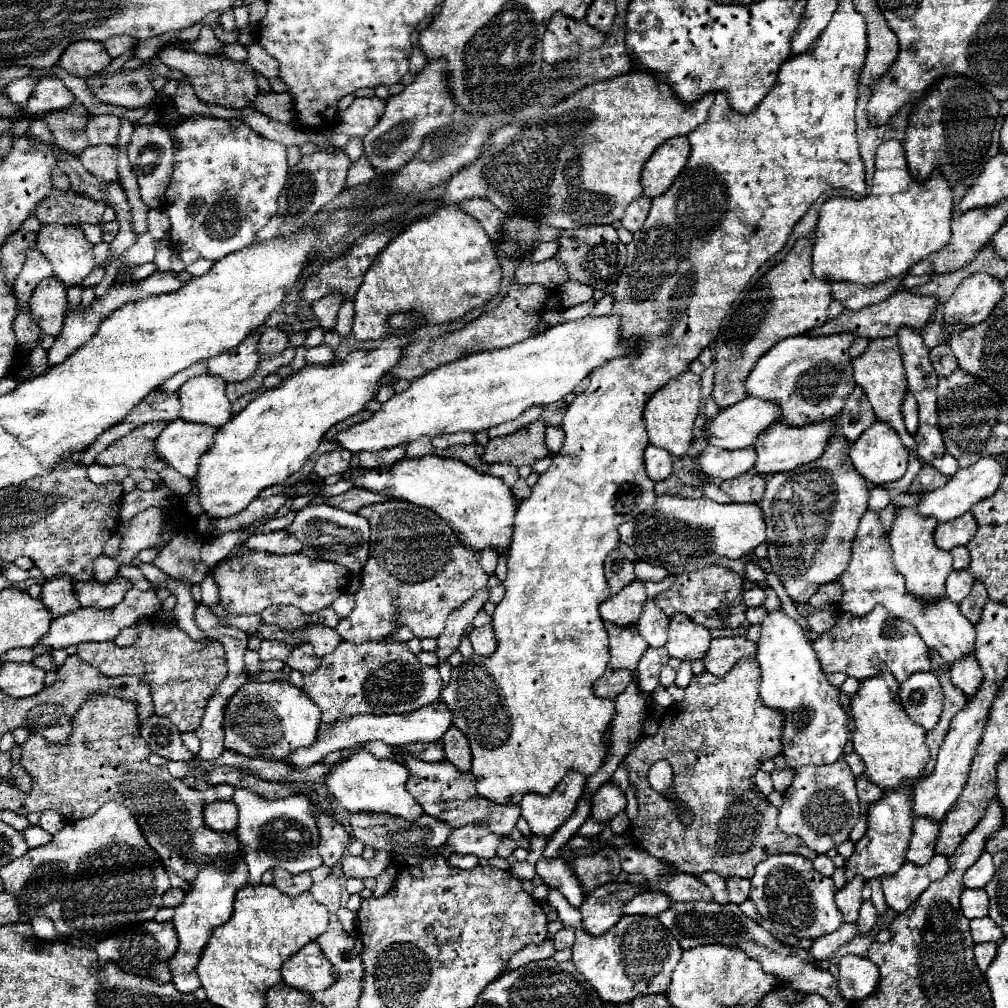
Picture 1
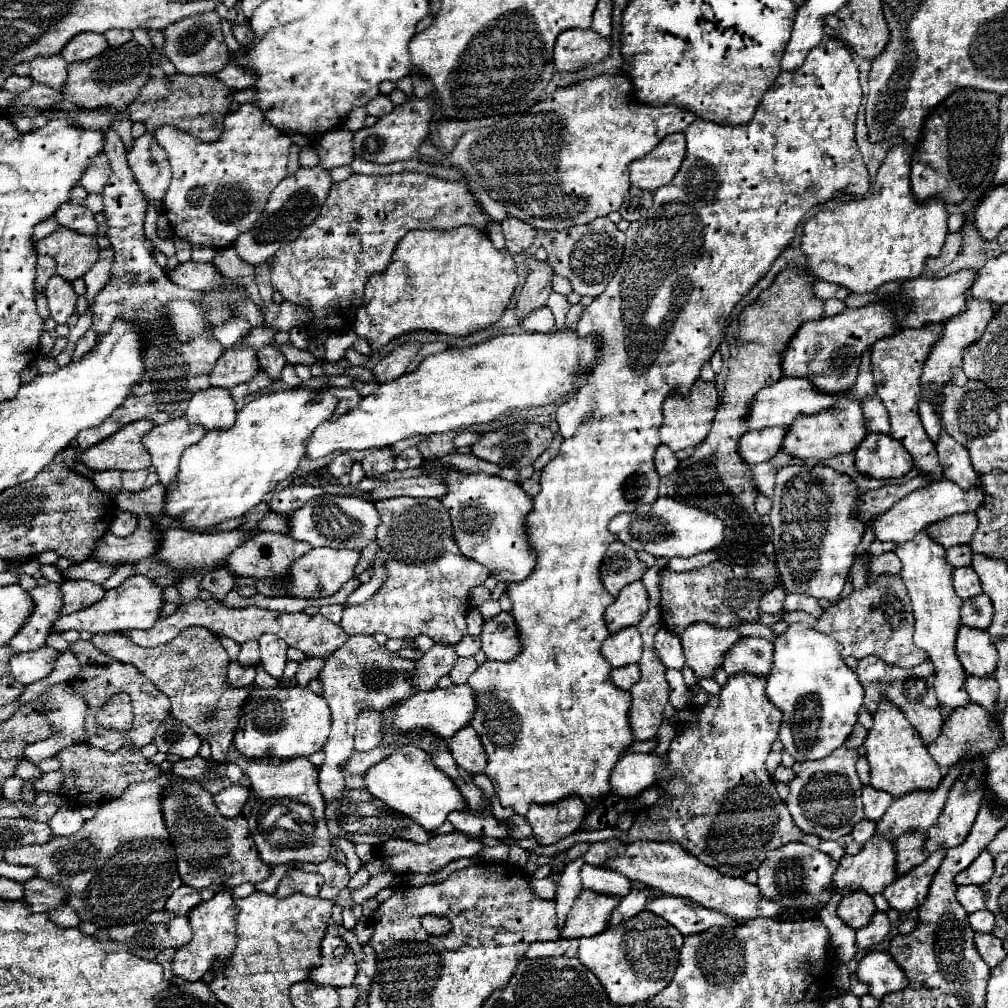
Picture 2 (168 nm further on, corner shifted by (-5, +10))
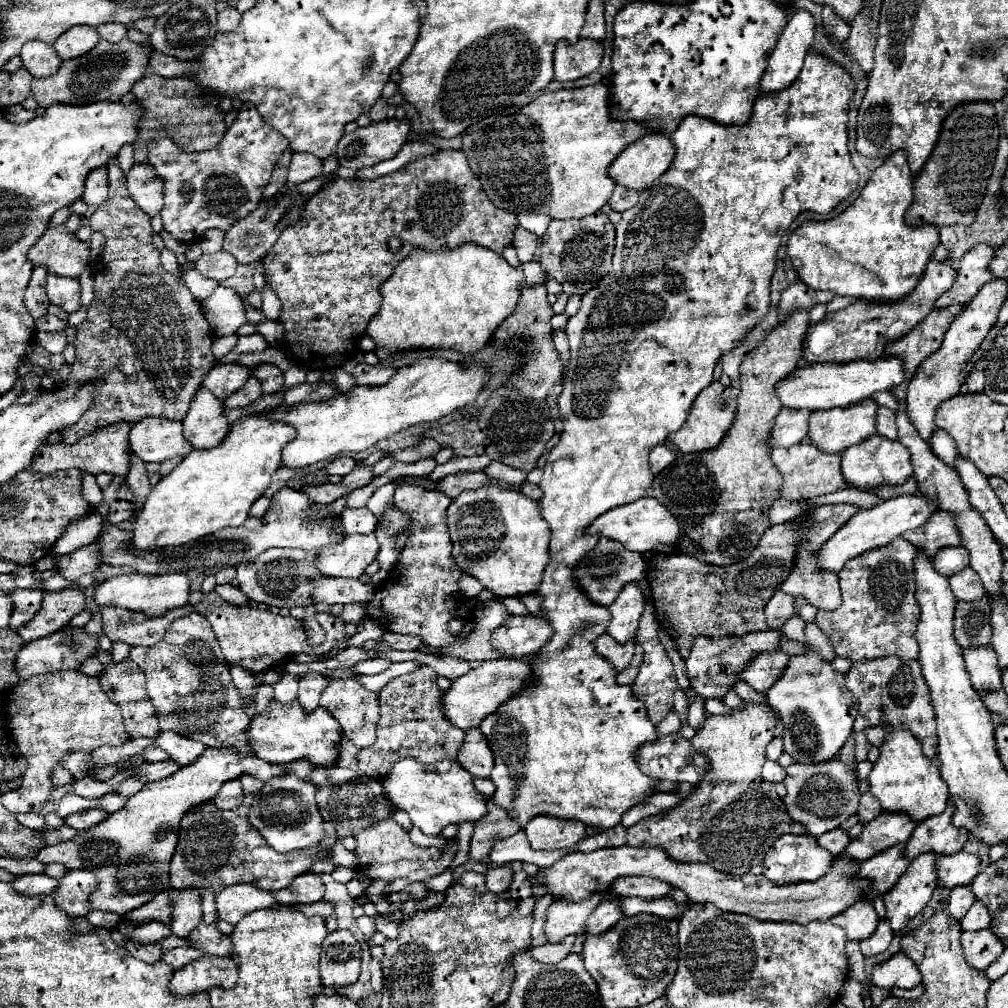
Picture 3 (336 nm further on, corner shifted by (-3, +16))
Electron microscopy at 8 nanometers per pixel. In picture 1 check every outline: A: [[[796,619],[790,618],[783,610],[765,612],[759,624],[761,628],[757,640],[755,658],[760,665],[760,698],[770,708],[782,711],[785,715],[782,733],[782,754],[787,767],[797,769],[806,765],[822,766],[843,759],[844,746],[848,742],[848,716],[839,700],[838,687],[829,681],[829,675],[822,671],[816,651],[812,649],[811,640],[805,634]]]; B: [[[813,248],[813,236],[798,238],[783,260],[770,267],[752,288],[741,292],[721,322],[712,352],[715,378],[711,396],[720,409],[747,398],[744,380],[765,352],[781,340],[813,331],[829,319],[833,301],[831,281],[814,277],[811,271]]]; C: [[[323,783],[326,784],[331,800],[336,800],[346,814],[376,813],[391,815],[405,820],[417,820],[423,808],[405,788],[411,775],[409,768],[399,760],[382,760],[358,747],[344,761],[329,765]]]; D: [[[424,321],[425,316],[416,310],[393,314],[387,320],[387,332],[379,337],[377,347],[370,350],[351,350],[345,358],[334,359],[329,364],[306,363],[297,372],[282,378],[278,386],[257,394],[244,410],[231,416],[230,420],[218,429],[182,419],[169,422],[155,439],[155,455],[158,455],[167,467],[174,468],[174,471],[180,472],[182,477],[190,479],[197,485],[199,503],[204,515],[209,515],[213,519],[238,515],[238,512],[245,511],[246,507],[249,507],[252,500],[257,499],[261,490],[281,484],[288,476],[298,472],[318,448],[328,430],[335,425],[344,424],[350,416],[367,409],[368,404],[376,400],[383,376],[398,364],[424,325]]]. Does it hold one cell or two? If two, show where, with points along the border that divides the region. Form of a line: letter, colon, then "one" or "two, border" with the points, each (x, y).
A: one
B: one
C: one
D: two, border (217, 429), (210, 447), (198, 460), (198, 467), (192, 478), (193, 480)

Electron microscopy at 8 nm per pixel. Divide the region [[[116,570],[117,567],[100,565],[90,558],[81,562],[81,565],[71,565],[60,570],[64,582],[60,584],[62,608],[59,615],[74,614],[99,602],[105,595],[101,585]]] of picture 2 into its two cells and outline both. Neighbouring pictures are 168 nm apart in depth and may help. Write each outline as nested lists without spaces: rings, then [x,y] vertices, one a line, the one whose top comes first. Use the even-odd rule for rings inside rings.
[[[88,558],[81,565],[71,565],[60,571],[66,580],[87,580],[102,585],[116,570],[117,567],[100,565]]]
[[[66,580],[60,584],[62,594],[62,608],[59,615],[74,614],[99,602],[105,595],[100,584],[87,580]]]

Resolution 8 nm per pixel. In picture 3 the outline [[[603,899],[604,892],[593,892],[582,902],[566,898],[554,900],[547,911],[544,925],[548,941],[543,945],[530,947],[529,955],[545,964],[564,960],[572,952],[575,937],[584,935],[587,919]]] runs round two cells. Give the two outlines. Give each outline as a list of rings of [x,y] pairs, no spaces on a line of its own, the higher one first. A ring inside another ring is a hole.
[[[593,892],[582,902],[566,898],[554,900],[547,911],[544,929],[548,943],[556,944],[570,935],[584,935],[591,913],[604,899],[604,892]]]
[[[570,935],[566,937],[561,942],[556,942],[556,944],[550,944],[548,942],[543,945],[530,947],[528,949],[529,955],[539,962],[544,962],[545,964],[553,964],[564,960],[568,954],[572,951],[573,942],[576,940],[576,936]]]

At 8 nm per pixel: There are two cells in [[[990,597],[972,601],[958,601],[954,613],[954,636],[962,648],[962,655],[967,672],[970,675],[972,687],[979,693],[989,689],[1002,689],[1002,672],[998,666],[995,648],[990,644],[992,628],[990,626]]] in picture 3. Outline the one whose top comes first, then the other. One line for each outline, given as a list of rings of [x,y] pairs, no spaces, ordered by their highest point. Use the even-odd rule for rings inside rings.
[[[990,597],[972,601],[958,601],[954,613],[954,636],[963,649],[970,646],[989,645],[992,628],[990,626]]]
[[[992,644],[963,648],[962,655],[975,690],[1002,689],[1002,672]]]

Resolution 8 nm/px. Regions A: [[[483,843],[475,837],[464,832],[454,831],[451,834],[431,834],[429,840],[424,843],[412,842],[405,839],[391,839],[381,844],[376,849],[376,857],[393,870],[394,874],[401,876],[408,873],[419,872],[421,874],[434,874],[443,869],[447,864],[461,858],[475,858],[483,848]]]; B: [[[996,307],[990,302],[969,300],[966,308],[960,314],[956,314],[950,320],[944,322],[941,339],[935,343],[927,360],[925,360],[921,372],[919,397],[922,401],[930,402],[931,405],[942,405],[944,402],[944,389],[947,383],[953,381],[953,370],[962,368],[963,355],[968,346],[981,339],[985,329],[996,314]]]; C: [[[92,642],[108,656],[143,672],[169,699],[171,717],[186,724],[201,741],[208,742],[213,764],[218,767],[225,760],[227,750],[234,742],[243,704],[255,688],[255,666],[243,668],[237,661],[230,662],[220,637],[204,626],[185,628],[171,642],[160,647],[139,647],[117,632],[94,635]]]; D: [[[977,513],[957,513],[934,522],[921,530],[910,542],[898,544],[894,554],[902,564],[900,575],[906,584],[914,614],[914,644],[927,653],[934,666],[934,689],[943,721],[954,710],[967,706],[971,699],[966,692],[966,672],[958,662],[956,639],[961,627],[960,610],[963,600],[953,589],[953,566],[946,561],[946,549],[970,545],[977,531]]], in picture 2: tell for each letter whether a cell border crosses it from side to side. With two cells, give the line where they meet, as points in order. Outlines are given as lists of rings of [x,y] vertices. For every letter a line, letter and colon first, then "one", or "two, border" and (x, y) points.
A: one
B: one
C: two, border (230, 662), (227, 667), (227, 681), (235, 688), (244, 688), (249, 684), (253, 685)
D: two, border (926, 529), (926, 533), (930, 537), (946, 548)

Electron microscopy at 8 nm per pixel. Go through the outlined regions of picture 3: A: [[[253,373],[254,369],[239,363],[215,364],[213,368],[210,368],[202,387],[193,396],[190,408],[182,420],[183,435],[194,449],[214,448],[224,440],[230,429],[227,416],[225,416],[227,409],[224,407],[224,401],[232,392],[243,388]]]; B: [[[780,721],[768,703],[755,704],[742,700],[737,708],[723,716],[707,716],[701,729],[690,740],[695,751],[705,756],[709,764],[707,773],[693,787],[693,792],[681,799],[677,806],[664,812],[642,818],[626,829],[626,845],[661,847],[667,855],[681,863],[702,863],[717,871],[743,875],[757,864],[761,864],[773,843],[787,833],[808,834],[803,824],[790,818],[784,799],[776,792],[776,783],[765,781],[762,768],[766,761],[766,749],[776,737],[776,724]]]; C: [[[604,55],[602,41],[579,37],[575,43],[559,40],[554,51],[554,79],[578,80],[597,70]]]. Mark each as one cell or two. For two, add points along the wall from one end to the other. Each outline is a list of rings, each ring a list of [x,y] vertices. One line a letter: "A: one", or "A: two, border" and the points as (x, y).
A: two, border (202, 387), (209, 389), (223, 403)
B: one
C: one

